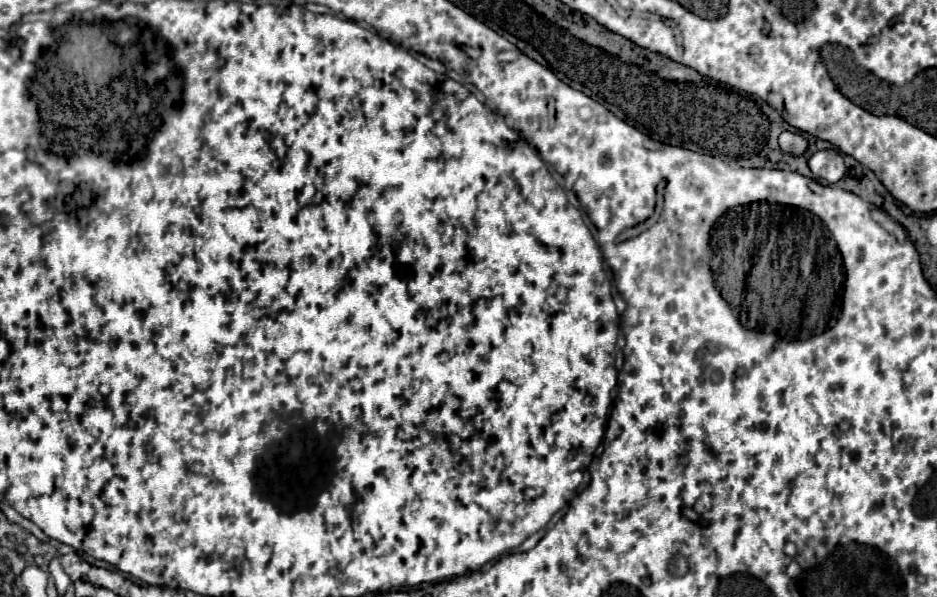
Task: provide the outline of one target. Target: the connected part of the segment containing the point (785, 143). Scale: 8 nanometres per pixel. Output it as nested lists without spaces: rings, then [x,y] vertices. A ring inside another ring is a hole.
[[[783,132],[779,138],[779,146],[785,154],[791,156],[803,156],[807,152],[807,140],[801,134],[793,134],[793,132]]]

